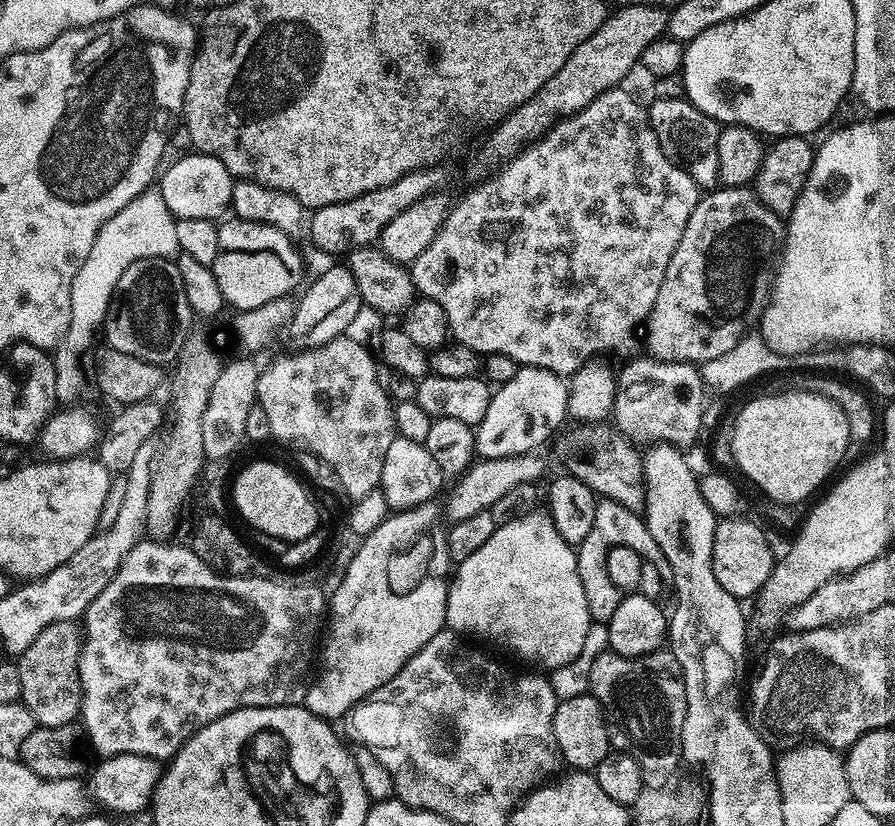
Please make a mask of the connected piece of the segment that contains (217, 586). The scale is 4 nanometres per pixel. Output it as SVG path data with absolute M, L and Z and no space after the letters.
M149 538L141 539L140 543L129 550L126 554L126 558L120 563L119 570L114 574L112 582L104 587L102 594L98 594L98 598L94 598L94 602L90 602L88 611L85 612L82 617L82 624L86 631L83 633L82 643L80 645L80 691L82 693L80 716L82 717L82 728L86 733L87 743L90 745L91 751L93 748L93 750L97 752L97 757L117 756L118 754L138 754L139 756L148 756L151 760L168 762L180 751L180 747L182 747L194 733L205 728L210 722L214 722L219 716L225 716L239 708L277 708L279 704L299 705L301 701L303 701L306 691L306 679L304 680L304 675L308 672L308 655L311 654L312 643L316 640L316 627L320 624L320 615L322 615L323 612L325 615L326 612L326 592L323 592L323 587L321 587L320 584L301 584L299 582L283 584L280 580L262 576L226 576L208 567L208 563L205 560L199 560L191 547L184 546L184 548L179 548L179 546L174 543L175 542L157 542Z

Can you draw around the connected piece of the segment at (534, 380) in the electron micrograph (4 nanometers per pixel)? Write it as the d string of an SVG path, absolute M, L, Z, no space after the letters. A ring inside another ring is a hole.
M517 367L514 378L493 391L490 406L486 406L486 418L475 425L475 455L493 460L535 453L539 444L548 439L549 443L561 431L567 413L568 384L565 377L549 368Z

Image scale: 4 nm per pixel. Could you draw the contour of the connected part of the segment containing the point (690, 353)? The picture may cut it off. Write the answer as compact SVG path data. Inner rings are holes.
M727 186L717 187L707 194L701 195L698 206L694 206L694 214L690 214L690 222L686 222L686 230L682 230L682 242L678 242L678 250L670 258L666 266L666 278L662 278L662 286L658 290L658 298L654 298L654 306L650 310L646 321L648 333L643 333L642 344L648 347L647 355L653 360L663 360L665 364L691 364L699 366L707 360L720 360L726 350L733 349L749 331L748 324L755 325L768 303L770 295L770 283L774 278L774 261L778 256L778 249L781 247L786 231L786 224L781 217L776 216L756 196L751 187L730 188Z

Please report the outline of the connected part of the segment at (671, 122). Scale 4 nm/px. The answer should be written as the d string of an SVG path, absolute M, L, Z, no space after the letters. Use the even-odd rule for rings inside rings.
M686 98L679 100L661 100L653 99L653 104L647 105L648 124L654 130L654 134L658 138L658 146L662 151L672 159L673 162L679 162L687 167L690 178L694 178L694 182L702 190L712 190L717 187L720 179L720 171L718 170L718 134L720 128L717 121L710 119L702 110L698 110Z

